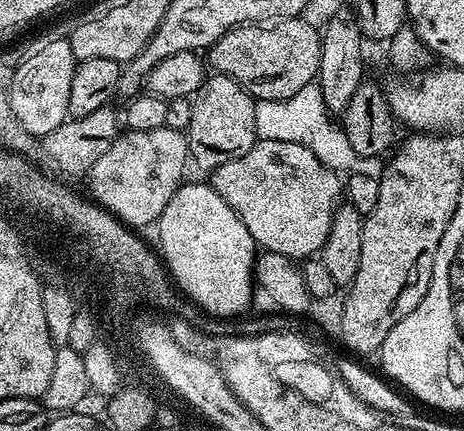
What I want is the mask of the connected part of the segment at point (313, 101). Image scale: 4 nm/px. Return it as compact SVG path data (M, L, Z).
M317 81L300 88L300 92L296 92L296 96L288 96L288 100L255 101L254 107L256 108L254 130L259 138L304 144L312 153L321 156L322 163L329 170L335 170L340 176L361 174L367 169L367 159L358 155L356 148L352 148L348 136L342 131L341 125L332 120L331 112L324 104L324 92L320 92Z

